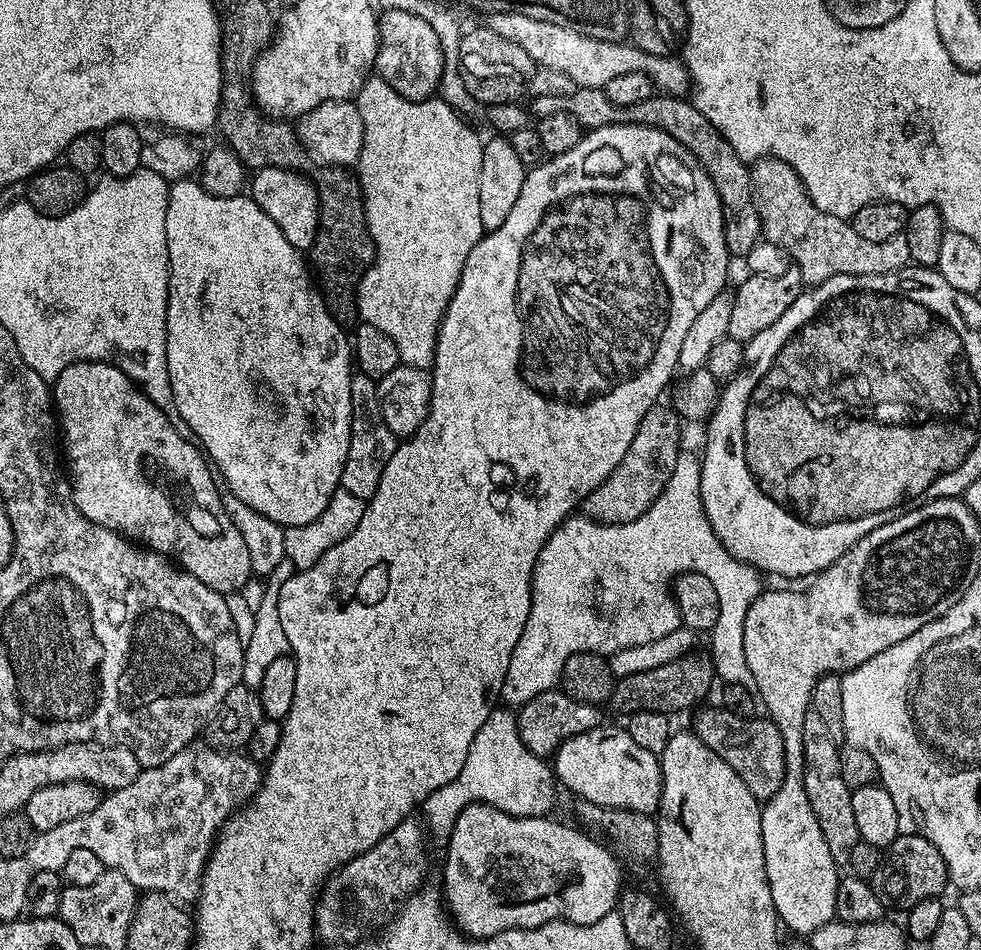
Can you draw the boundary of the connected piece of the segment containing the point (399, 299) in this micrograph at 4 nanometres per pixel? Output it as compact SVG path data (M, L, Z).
M452 66L445 67L444 76L440 79L438 89L439 98L407 100L402 98L402 94L395 92L381 76L375 74L368 77L366 83L362 86L362 90L354 97L358 114L362 114L362 130L364 131L362 154L360 155L360 161L354 165L354 172L359 179L360 189L364 195L364 221L368 224L368 233L376 247L376 257L373 258L371 266L364 271L364 277L354 290L356 293L356 311L363 323L378 326L378 330L382 330L382 334L386 334L386 338L390 338L394 342L394 346L398 346L400 363L425 370L431 369L434 362L440 323L444 317L446 306L460 281L462 266L466 266L466 258L470 254L470 250L474 250L474 246L478 246L478 242L486 235L482 226L482 217L478 214L478 174L482 170L484 144L482 139L480 140L479 134L456 113L461 112L464 116L483 117L486 108L485 105L480 103L480 99L470 91L465 77L455 67L453 68Z

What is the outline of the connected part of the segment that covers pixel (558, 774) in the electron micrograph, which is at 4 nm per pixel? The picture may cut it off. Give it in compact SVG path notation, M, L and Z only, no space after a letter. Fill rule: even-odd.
M624 726L591 728L588 732L572 736L566 742L562 742L562 746L554 753L554 775L563 787L565 784L573 792L573 797L589 800L598 806L610 806L649 814L655 813L660 807L660 791L664 775L660 773L657 753L642 750L642 746L638 746L638 742L630 738L627 727Z

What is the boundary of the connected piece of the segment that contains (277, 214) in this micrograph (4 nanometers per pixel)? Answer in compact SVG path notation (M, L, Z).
M258 168L250 176L250 199L254 201L270 218L274 218L278 230L286 234L286 242L304 254L312 247L316 240L316 232L320 228L320 193L315 183L304 177L305 173L290 168Z

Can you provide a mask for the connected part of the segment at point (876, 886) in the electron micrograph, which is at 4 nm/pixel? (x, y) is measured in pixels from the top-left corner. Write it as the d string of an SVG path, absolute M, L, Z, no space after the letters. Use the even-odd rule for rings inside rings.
M901 834L882 856L882 863L870 881L874 894L878 894L885 909L913 908L926 898L940 898L945 894L944 887L949 887L948 867L938 854L938 846L921 836L906 836Z

